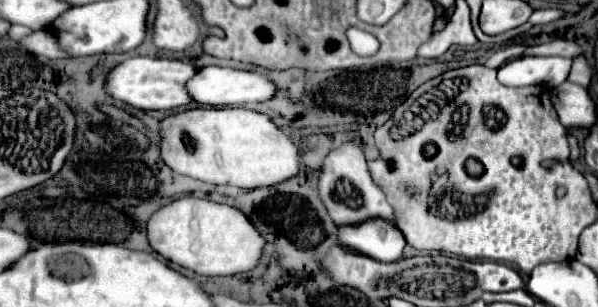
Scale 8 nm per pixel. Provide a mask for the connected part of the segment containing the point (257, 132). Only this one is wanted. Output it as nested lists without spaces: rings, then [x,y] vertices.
[[[191,108],[161,122],[161,158],[177,174],[209,184],[259,188],[299,174],[299,146],[263,112],[247,108]]]

